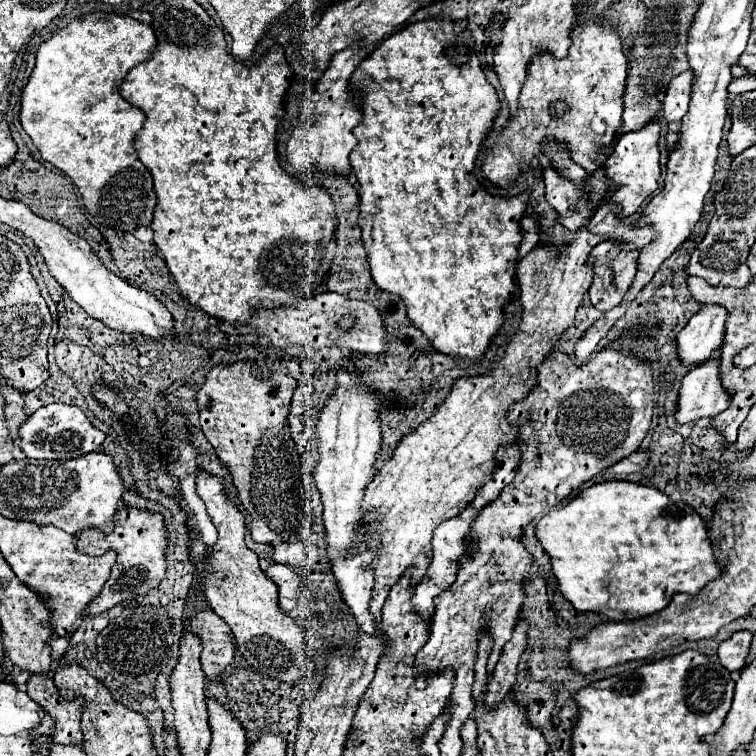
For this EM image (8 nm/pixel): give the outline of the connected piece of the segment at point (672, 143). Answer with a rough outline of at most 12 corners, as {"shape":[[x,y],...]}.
{"shape":[[692,75],[670,81],[662,113],[668,121],[668,153],[676,149],[680,121],[690,103]]}

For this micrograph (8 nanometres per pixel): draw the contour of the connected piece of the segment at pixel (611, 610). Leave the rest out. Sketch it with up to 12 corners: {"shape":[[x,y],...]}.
{"shape":[[610,479],[534,533],[560,593],[610,621],[720,575],[704,521]]}

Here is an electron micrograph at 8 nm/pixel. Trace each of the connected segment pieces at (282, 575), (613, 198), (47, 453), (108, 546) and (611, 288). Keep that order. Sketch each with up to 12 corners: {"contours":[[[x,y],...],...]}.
{"contours":[[[272,563],[266,575],[278,585],[278,607],[288,613],[298,601],[300,577]],[[660,125],[624,133],[604,197],[632,215],[658,189]],[[40,407],[20,427],[30,459],[74,459],[104,435],[82,409]],[[118,509],[114,531],[82,531],[78,551],[118,563],[86,615],[164,579],[162,515]],[[602,241],[588,263],[598,311],[620,305],[638,251]]]}

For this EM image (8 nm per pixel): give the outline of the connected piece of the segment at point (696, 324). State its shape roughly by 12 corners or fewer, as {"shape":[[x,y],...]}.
{"shape":[[702,309],[676,335],[682,367],[714,357],[724,339],[726,309]]}

